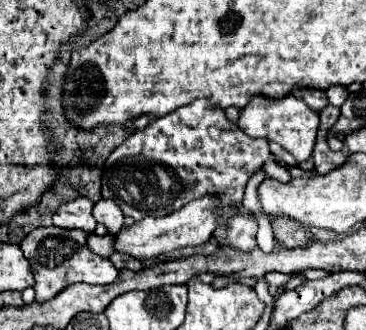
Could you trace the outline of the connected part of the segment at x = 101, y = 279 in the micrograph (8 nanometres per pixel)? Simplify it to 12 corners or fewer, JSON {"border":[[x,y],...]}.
{"border":[[33,230],[21,250],[35,302],[75,282],[105,286],[119,272],[87,248],[87,232]]}

